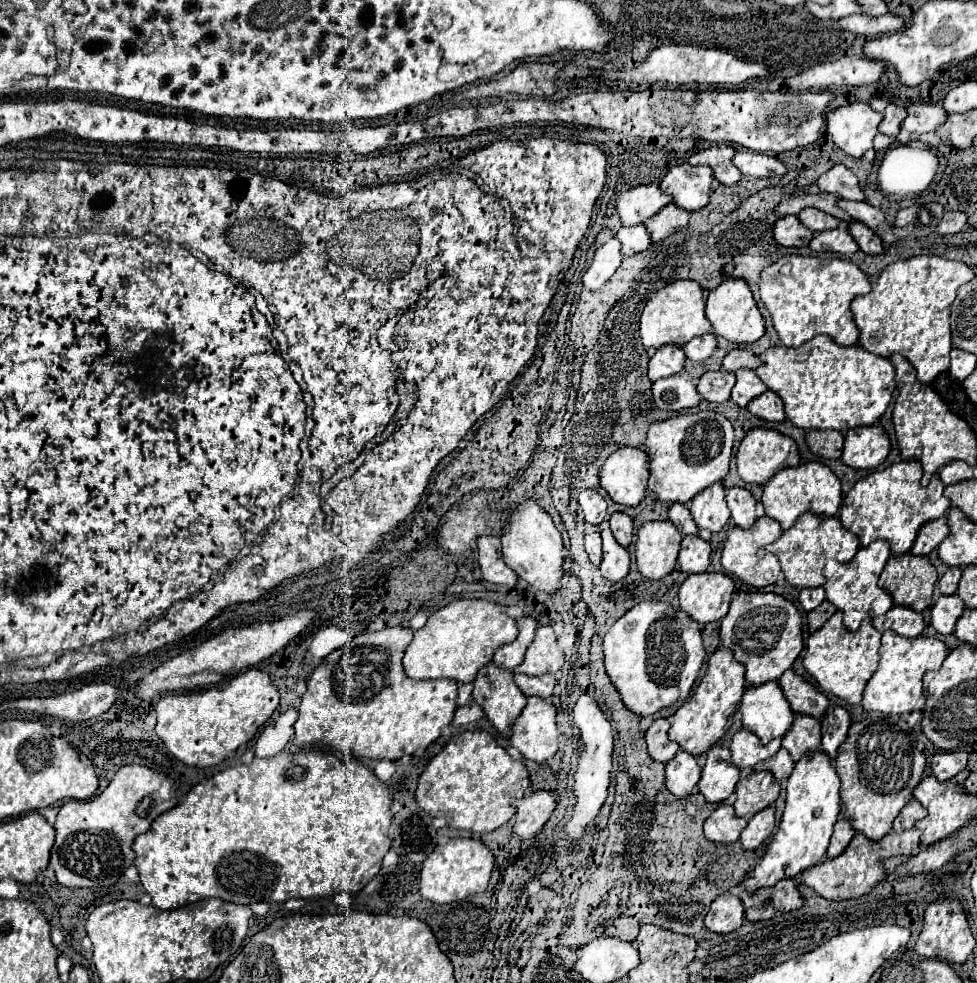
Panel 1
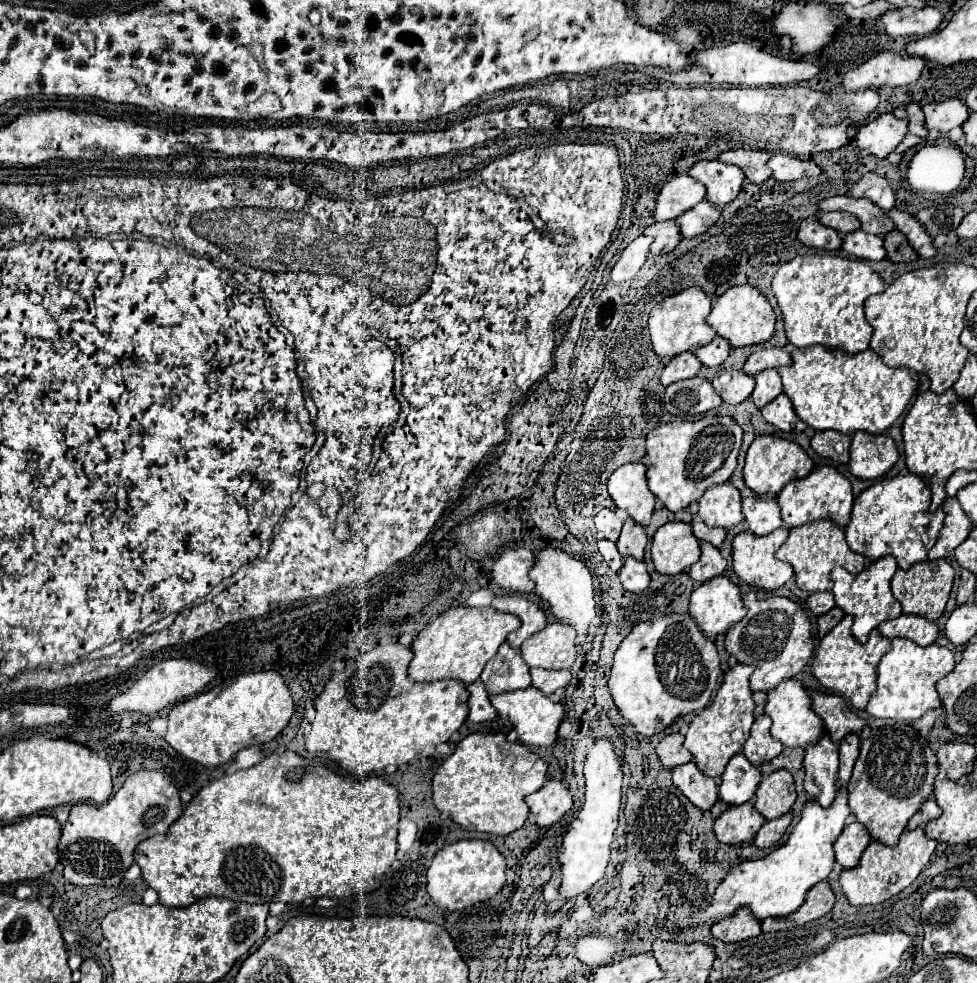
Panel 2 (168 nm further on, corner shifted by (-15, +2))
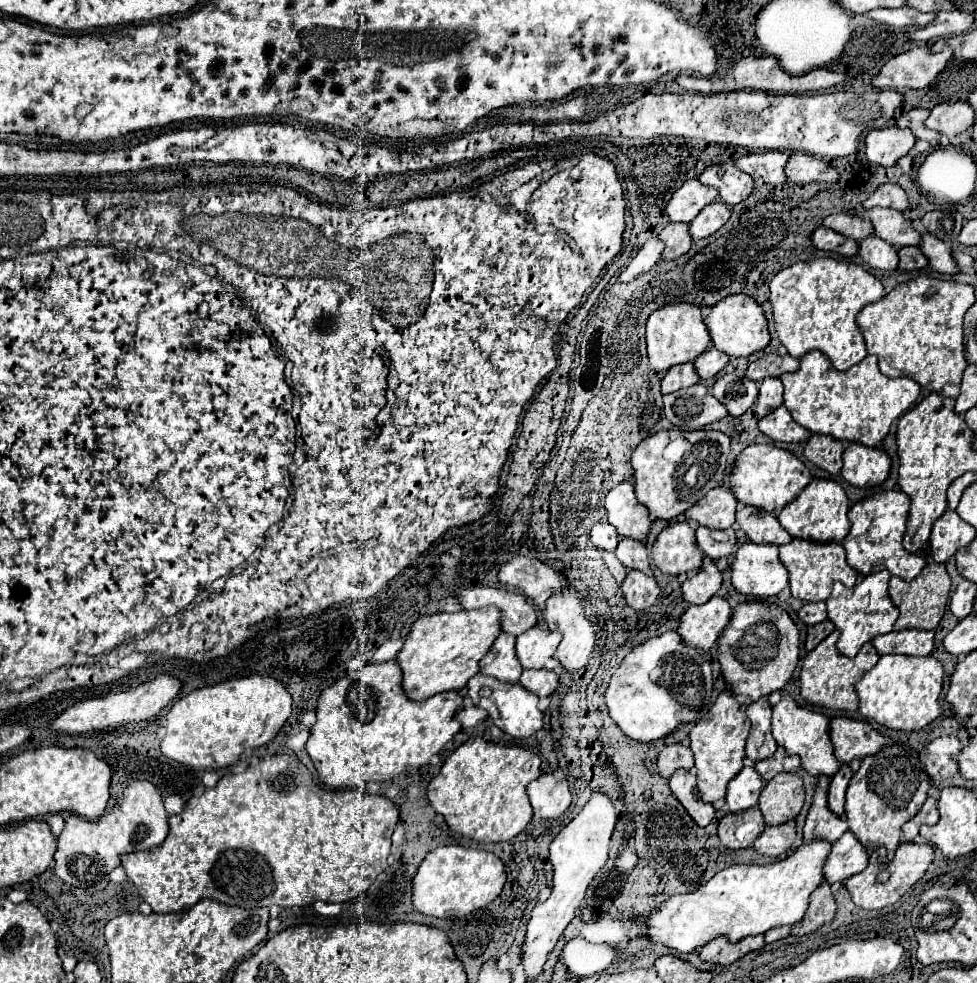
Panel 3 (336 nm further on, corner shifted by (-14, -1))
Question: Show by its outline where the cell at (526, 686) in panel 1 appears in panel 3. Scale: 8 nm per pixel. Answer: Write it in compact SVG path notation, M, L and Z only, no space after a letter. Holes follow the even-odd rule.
M525 669L519 677L519 685L523 685L527 691L535 693L537 697L549 697L559 685L559 675L555 671L547 671L547 669L539 669L539 671Z

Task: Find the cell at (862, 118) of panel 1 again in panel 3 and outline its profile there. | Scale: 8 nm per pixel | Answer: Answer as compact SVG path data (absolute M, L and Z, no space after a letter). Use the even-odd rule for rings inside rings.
M899 127L875 129L865 139L867 159L875 165L891 167L913 149L915 141L917 139L909 129L899 129Z

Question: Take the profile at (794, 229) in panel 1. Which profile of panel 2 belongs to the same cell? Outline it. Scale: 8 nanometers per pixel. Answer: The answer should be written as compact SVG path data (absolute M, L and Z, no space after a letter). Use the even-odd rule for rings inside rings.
M810 216L800 222L798 240L808 248L822 248L822 250L838 250L842 242L838 232L820 224L816 216Z

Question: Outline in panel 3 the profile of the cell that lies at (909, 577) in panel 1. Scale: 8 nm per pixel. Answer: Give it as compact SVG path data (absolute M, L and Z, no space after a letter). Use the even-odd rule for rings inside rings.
M929 559L927 565L923 567L923 571L909 583L905 583L899 577L891 577L889 597L895 603L895 607L899 609L899 617L893 625L893 631L899 631L899 629L927 629L927 631L935 629L943 617L945 603L949 597L949 587L951 587L951 579L947 575L945 565L939 565L933 559Z

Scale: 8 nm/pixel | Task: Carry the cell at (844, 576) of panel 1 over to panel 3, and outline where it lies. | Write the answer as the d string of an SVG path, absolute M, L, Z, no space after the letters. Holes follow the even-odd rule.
M879 571L871 577L863 577L853 587L853 591L851 589L845 591L843 583L833 585L833 593L825 603L827 603L827 613L829 613L827 619L841 633L841 637L837 641L837 651L841 655L853 659L857 655L857 651L861 649L861 645L865 645L865 643L873 641L877 635L885 635L893 629L893 623L895 623L899 611L895 609L893 601L889 599L889 593L887 593L889 579L891 579L891 575L887 571Z

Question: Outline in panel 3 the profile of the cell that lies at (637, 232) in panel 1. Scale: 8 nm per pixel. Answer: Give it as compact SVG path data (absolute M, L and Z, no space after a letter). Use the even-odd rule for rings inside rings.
M669 223L659 233L659 239L665 241L665 251L663 251L665 261L673 261L673 259L685 255L693 243L687 223Z

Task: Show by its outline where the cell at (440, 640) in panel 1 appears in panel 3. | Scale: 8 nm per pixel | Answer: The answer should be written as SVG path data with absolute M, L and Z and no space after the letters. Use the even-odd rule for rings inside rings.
M495 607L419 617L397 655L405 695L415 701L425 701L443 691L463 689L467 681L479 673L479 661L499 633L499 609Z

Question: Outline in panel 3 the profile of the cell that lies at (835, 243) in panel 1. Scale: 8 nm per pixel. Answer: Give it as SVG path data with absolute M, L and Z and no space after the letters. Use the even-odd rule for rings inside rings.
M871 235L859 243L859 255L871 269L897 269L897 247Z

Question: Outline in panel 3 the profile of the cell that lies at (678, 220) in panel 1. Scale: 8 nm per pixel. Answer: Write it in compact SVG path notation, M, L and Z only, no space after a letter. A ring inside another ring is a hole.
M715 201L711 205L707 205L691 223L689 223L689 233L691 237L697 239L705 239L709 235L713 235L715 231L719 231L731 217L731 207Z

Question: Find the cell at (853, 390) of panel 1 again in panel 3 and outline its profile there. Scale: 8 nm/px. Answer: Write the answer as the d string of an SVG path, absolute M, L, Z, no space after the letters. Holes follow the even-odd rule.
M809 351L801 357L801 367L795 373L783 373L781 381L785 385L785 407L789 409L791 417L811 433L819 435L829 435L839 441L851 441L851 443L861 443L865 447L877 447L885 435L889 433L889 427L895 419L899 419L903 413L909 411L909 407L917 401L921 387L919 383L911 379L889 379L879 371L877 357L867 355L861 363L853 365L847 371L837 371L831 361L819 353L819 351Z

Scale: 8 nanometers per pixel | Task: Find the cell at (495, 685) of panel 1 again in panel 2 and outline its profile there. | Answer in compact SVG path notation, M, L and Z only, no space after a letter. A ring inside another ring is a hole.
M506 642L498 654L484 666L480 680L488 694L502 694L512 690L524 690L530 686L530 668L524 662L520 650L512 650Z

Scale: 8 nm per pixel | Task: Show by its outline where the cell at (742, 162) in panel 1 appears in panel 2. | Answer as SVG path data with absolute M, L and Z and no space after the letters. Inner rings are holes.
M772 154L768 160L768 168L772 170L772 178L778 182L788 182L788 180L800 180L806 176L818 176L820 168L814 162L790 156L790 154Z

